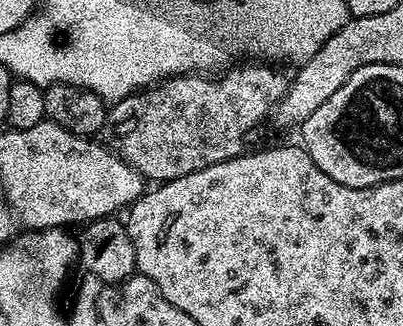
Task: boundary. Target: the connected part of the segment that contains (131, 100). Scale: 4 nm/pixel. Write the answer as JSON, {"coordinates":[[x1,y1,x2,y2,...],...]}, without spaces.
{"coordinates":[[237,63,232,67,224,70,220,74,218,81,212,81,209,75,186,75,184,77,168,77,150,88,132,93,130,97,125,97,121,101,112,102,111,108,105,114,105,122,99,134,100,140,108,145,118,157,122,157,135,171,139,171,141,176,149,183,164,183,166,181,174,181,183,175,191,175,195,171,203,171,207,167,211,167,220,161,226,161,232,157,239,157,246,152,247,145,245,140,252,135,253,129,260,127,264,121,276,110,277,104,283,99,283,95,289,90,290,78,284,77,280,73,280,68,274,67,269,63]]}

